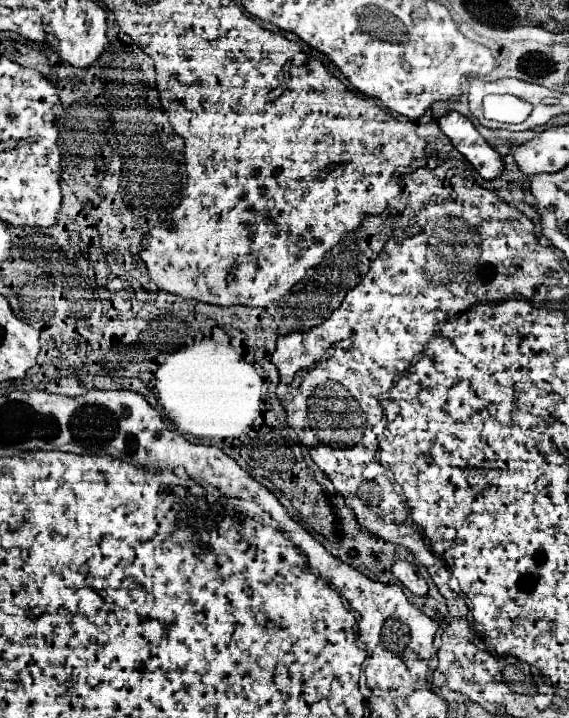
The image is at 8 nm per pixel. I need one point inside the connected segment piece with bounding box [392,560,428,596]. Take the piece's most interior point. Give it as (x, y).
(405, 571)

